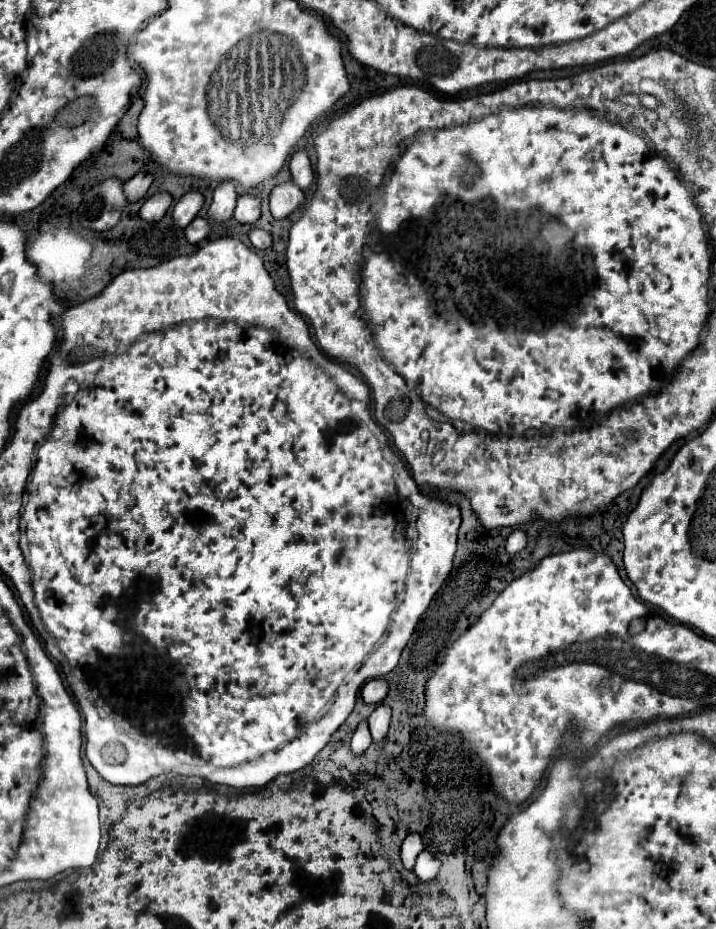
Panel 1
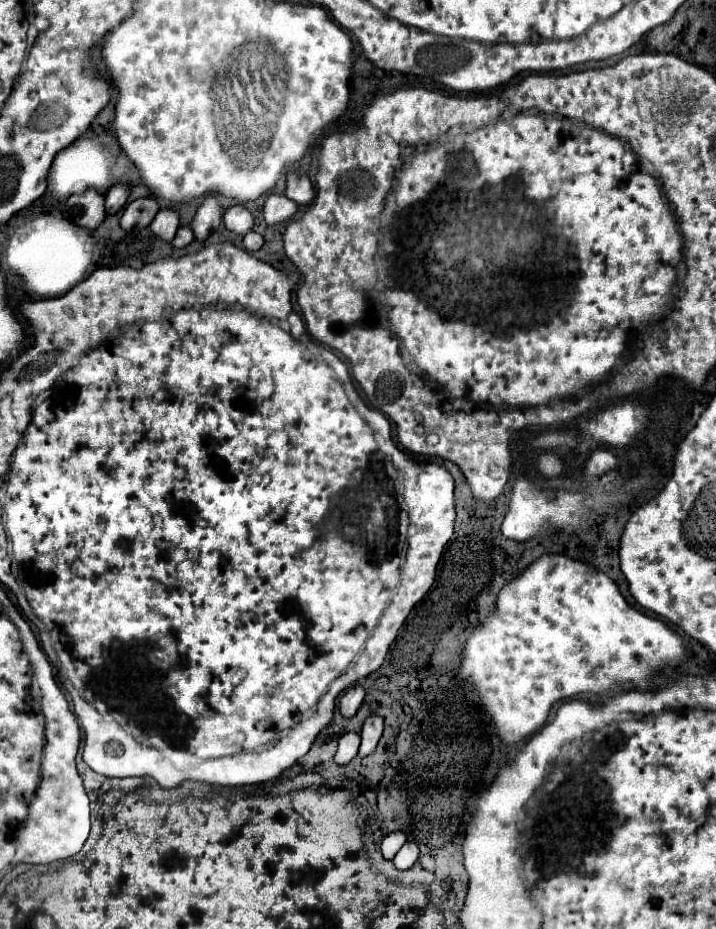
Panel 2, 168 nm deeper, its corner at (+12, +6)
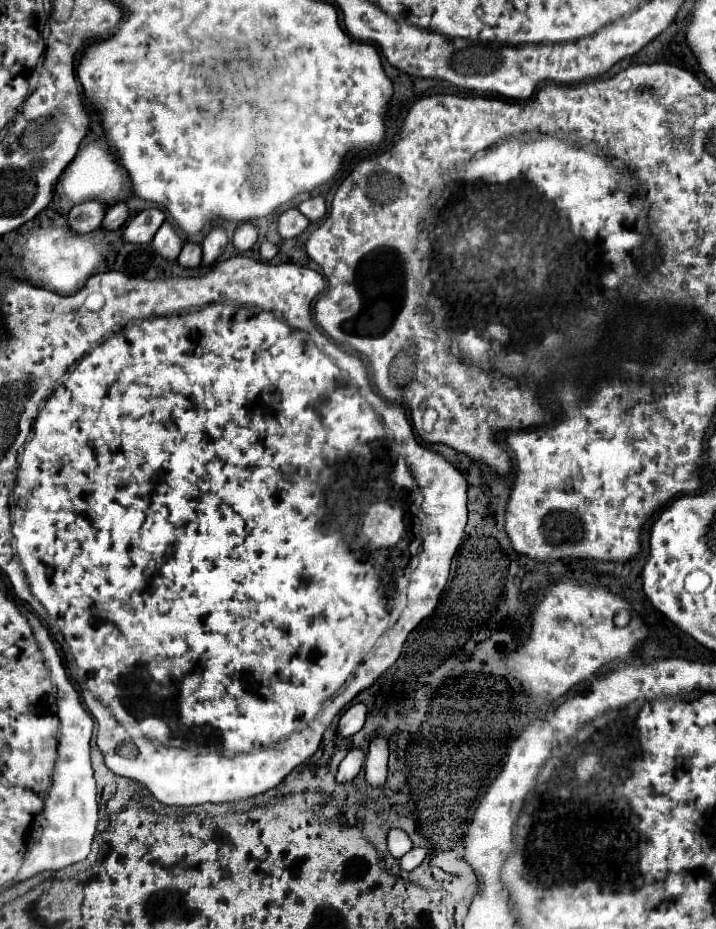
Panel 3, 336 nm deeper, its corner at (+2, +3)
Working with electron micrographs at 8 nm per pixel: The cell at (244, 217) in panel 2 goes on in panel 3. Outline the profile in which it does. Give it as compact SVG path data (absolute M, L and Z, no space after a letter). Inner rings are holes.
M240 223L234 231L232 243L238 251L248 251L252 249L252 245L258 241L258 227L254 223Z

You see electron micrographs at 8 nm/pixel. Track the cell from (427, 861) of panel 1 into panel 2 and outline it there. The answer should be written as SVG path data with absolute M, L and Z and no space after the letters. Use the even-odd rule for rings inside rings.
M406 842L402 848L400 848L400 852L394 856L394 866L398 868L398 870L408 870L408 868L412 868L414 866L414 862L418 860L418 856L420 856L420 852L418 852L418 844L416 842Z

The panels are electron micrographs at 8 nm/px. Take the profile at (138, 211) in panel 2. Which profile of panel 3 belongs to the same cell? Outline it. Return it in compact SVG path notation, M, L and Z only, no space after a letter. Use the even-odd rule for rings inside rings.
M156 207L140 211L124 229L124 239L130 243L150 243L160 225L164 223L164 213Z

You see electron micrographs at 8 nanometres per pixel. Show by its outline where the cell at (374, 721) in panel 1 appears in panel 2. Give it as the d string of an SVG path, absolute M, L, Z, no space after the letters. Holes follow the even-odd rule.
M370 716L364 726L362 726L362 732L360 732L360 738L362 738L362 744L360 744L360 750L358 750L358 756L360 758L366 758L370 756L376 746L378 746L378 740L382 736L382 718L380 716Z

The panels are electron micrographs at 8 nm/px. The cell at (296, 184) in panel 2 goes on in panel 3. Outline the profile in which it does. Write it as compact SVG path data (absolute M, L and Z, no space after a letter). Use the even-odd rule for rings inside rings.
M316 195L312 199L306 199L298 205L298 209L310 219L310 221L320 221L326 215L326 205L324 205L324 197Z

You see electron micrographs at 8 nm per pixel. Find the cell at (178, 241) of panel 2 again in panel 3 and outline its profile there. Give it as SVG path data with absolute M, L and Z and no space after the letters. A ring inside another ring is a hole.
M186 243L178 255L182 267L198 267L202 261L202 247L198 243Z

